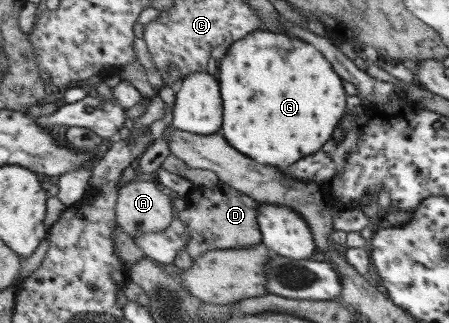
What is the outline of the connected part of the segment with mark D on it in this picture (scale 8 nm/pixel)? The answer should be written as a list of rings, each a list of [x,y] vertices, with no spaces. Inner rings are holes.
[[[223,182],[215,188],[196,186],[188,195],[186,203],[186,208],[178,213],[178,217],[189,225],[191,242],[187,244],[187,251],[194,258],[213,250],[242,249],[263,243],[263,230],[259,224],[262,203],[251,195],[239,192]]]

